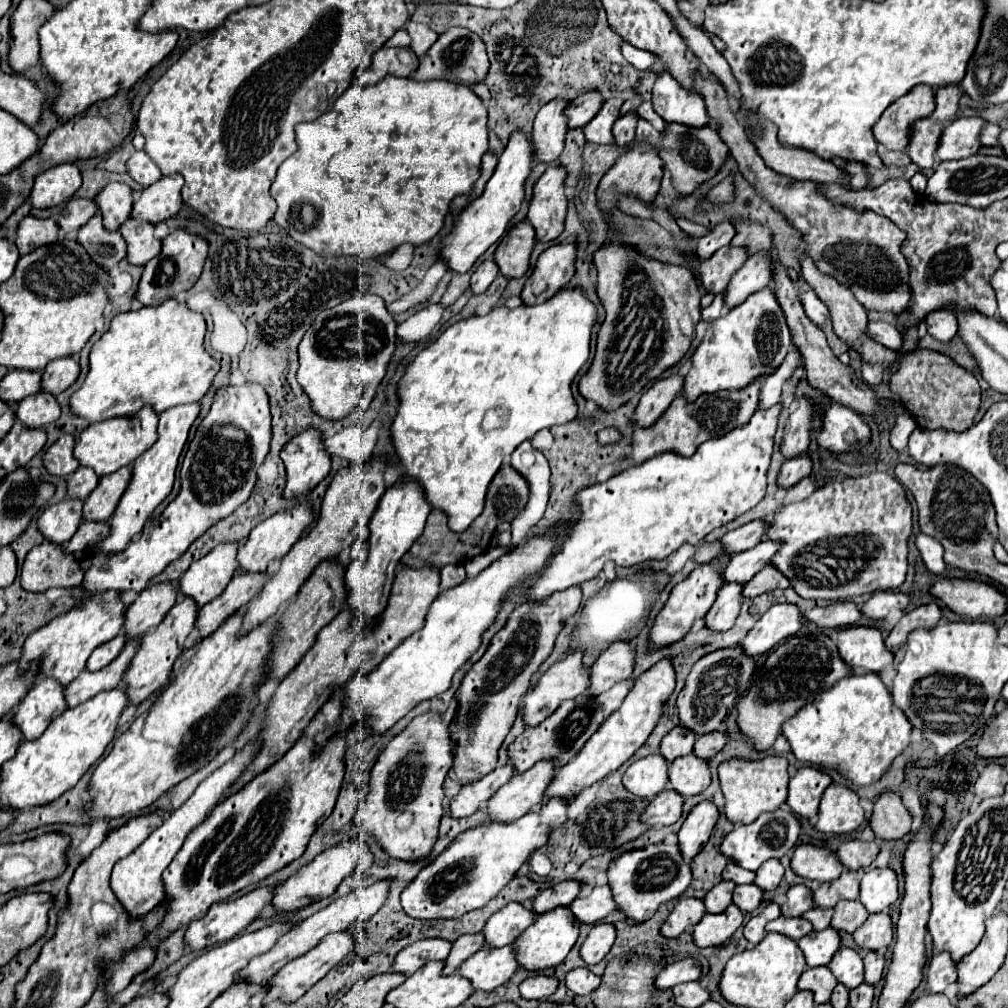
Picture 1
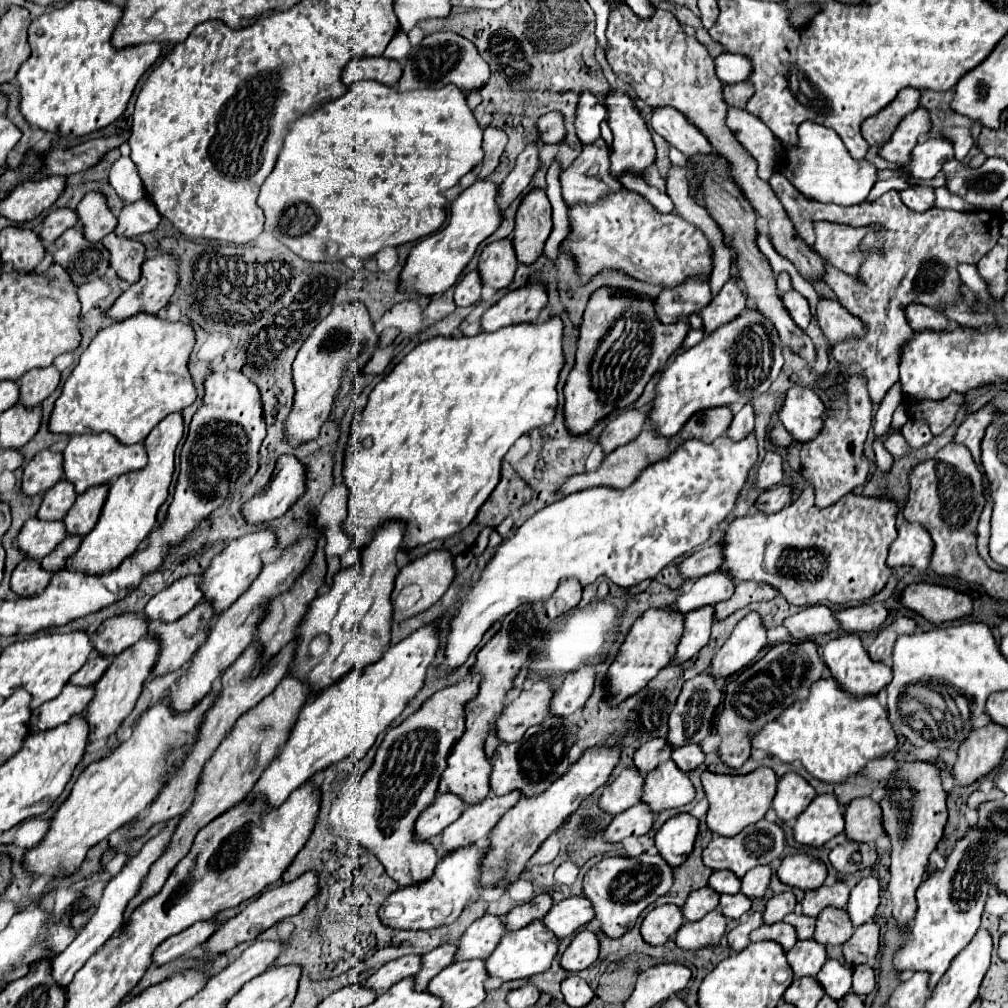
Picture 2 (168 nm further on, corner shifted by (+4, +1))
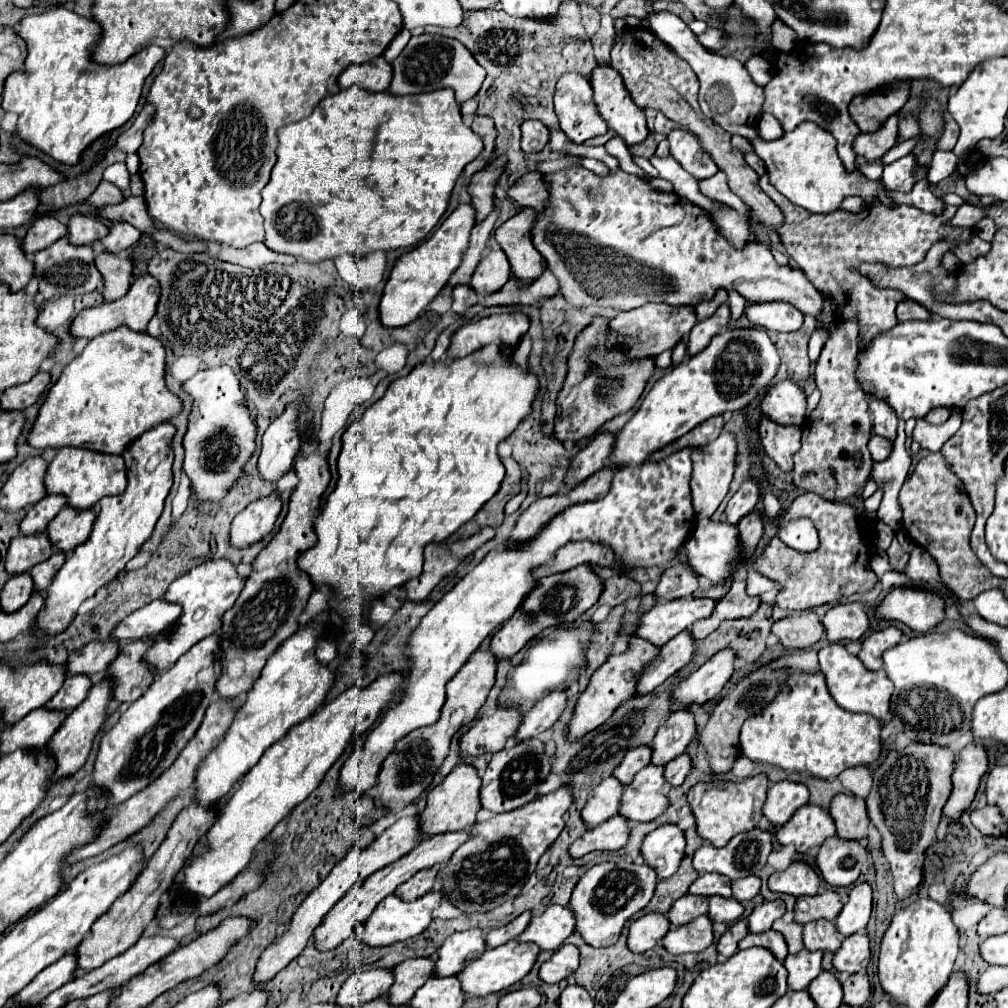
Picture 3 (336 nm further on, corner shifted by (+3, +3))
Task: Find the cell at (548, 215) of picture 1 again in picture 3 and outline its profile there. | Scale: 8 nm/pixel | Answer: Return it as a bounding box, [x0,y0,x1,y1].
[495,208,543,282]

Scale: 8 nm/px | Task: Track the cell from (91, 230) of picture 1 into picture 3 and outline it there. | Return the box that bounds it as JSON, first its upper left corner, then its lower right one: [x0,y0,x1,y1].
[33,238,101,300]

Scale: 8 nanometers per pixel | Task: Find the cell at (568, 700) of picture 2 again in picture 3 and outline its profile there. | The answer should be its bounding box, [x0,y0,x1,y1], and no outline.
[515,690,567,740]

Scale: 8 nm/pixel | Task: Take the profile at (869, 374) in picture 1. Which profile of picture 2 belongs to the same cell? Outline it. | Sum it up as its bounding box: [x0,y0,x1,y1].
[768,174,1002,404]

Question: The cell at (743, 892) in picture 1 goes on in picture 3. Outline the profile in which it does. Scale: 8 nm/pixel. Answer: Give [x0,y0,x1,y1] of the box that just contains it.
[709,896,743,924]

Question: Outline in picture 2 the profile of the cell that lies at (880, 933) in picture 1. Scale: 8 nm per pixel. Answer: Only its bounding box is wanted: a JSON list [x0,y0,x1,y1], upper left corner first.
[842,922,880,968]

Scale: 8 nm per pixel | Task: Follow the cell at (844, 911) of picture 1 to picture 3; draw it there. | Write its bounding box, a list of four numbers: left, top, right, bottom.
[803,920,843,952]

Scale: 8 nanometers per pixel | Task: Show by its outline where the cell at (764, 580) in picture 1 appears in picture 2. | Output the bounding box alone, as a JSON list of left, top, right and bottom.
[714,582,778,620]

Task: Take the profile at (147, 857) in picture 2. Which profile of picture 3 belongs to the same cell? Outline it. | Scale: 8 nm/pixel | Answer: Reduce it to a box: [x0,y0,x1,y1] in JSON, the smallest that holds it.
[15,952,77,1006]

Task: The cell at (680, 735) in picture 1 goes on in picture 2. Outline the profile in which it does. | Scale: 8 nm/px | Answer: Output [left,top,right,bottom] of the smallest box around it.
[632,738,672,774]

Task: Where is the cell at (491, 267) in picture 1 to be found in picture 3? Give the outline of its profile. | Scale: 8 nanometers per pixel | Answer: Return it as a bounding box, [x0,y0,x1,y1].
[453,284,479,314]

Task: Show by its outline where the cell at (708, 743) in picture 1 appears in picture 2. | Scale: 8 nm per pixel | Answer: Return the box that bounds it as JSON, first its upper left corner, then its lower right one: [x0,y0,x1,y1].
[672,744,704,772]

